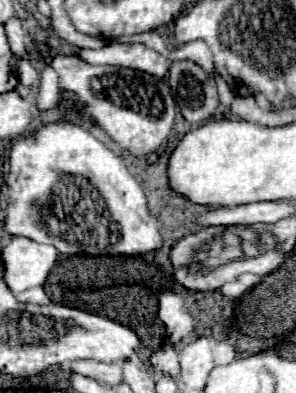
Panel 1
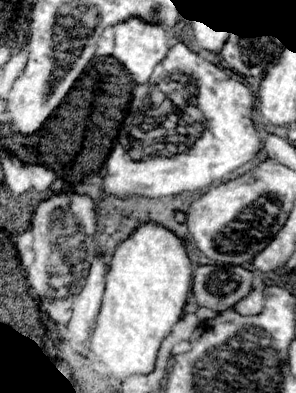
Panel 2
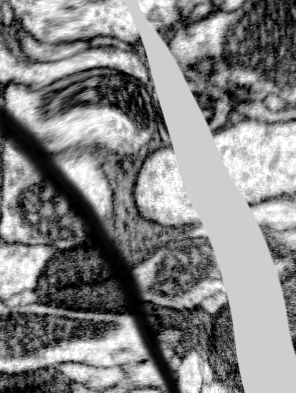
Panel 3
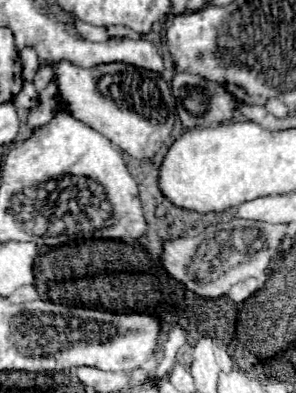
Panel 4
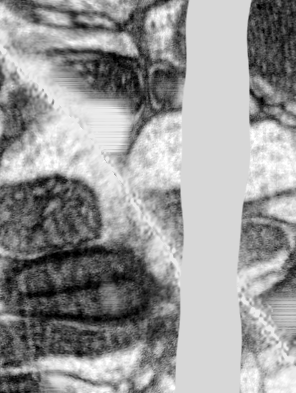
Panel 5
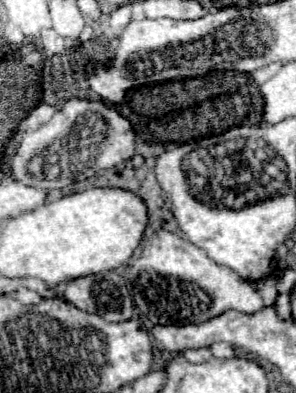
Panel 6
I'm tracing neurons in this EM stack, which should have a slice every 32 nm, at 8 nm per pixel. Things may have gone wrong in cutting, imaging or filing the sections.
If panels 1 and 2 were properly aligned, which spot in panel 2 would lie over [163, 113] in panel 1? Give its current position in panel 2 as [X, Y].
[217, 248]

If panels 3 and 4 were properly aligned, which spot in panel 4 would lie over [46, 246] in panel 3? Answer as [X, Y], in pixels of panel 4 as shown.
[36, 241]

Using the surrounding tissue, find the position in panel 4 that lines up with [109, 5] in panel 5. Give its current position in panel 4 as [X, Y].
[130, 15]

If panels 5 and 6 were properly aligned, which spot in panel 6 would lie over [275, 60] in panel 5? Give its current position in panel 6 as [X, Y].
[57, 348]

